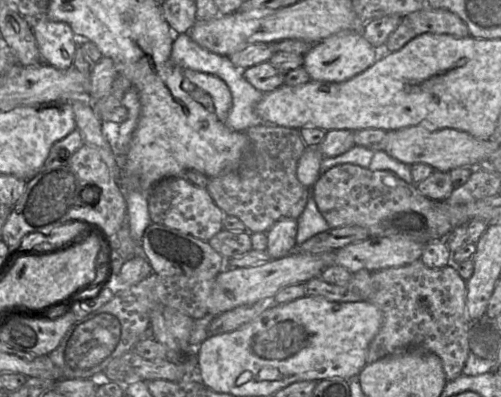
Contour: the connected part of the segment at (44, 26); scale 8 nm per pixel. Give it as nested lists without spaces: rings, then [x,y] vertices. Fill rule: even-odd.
[[[40,17],[31,20],[31,27],[43,62],[60,70],[74,67],[73,59],[78,45],[78,38],[67,23]]]

